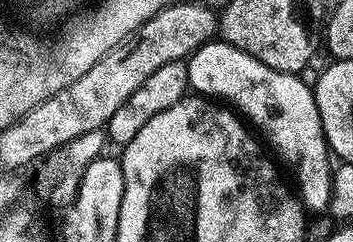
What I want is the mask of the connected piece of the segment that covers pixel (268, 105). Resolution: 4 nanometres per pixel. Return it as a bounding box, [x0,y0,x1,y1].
[185,39,333,212]

